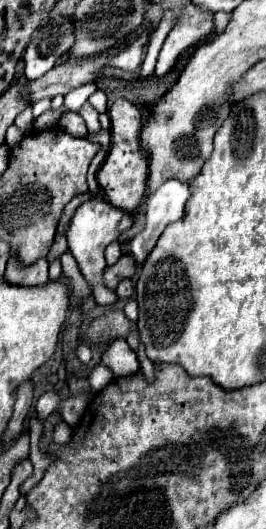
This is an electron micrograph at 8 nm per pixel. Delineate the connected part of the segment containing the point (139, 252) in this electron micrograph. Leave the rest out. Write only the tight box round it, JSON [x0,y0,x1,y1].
[130,180,190,264]

